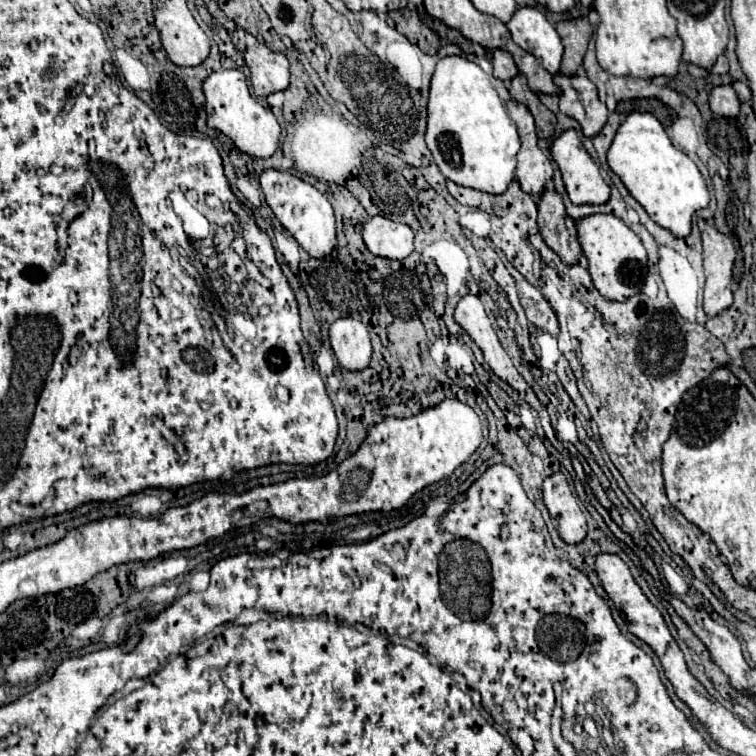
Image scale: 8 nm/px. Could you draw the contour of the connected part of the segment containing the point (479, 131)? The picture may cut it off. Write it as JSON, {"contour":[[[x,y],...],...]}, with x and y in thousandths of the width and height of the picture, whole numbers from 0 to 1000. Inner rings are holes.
{"contour":[[[589,75],[570,104],[565,139],[565,194],[581,226],[610,247],[665,258],[681,237],[687,176],[671,152],[668,136],[652,118],[647,99],[615,75]]]}

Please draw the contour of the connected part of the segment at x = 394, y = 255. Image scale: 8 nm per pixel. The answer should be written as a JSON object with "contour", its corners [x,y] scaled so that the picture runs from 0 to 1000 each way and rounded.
{"contour":[[[493,287],[480,300],[485,329],[517,345],[533,345],[546,332],[546,306],[541,298],[517,292],[512,287]]]}

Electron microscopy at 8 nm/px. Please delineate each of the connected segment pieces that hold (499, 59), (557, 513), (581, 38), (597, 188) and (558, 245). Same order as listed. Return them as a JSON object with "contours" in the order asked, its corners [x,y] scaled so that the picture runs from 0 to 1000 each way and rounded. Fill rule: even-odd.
{"contours":[[[[652,67],[652,102],[663,104],[663,107],[676,107],[684,99],[684,89],[679,75],[671,67]]],[[[731,626],[718,636],[718,663],[726,673],[729,687],[737,692],[742,713],[753,721],[761,721],[776,708],[776,689],[769,679],[745,626]]],[[[753,25],[753,28],[739,28],[737,30],[737,44],[739,44],[739,49],[747,60],[747,70],[745,70],[739,97],[750,99],[750,102],[758,102],[771,83],[784,36],[779,33],[776,25]]],[[[758,171],[747,173],[745,179],[739,179],[731,187],[729,208],[739,218],[742,231],[745,231],[745,242],[750,247],[750,258],[761,271],[798,271],[806,266],[806,245],[792,231],[790,218],[784,216],[779,202],[771,197],[771,192],[769,192],[769,187]]],[[[718,253],[713,266],[713,306],[718,319],[742,340],[747,351],[763,351],[771,340],[771,329],[763,313],[761,292],[747,282],[747,271],[739,255]]]]}

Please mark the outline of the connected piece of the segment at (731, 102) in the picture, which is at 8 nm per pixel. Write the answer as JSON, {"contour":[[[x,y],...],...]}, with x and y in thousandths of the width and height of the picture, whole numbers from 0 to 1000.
{"contour":[[[948,112],[938,123],[940,147],[954,155],[975,155],[978,152],[978,131],[967,112]]]}

